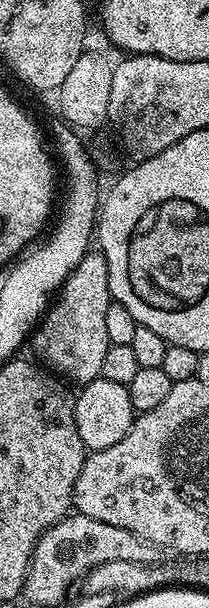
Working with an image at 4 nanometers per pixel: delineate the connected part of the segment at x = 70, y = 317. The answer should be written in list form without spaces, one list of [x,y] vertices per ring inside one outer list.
[[[88,251],[65,278],[54,301],[36,326],[31,337],[36,353],[34,356],[70,384],[77,383],[82,387],[95,381],[100,376],[102,362],[110,345],[105,313],[112,300],[105,255]]]

